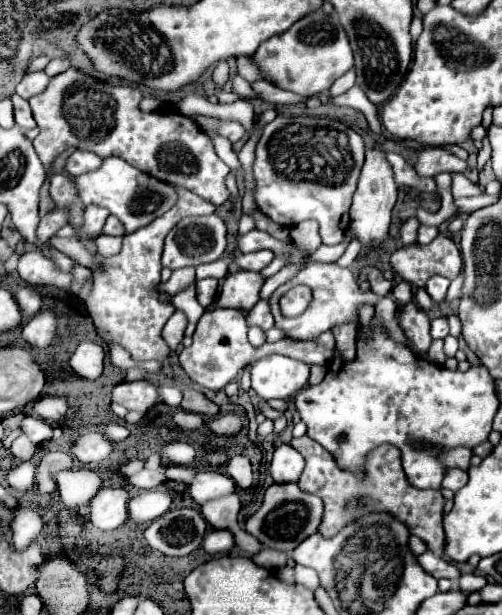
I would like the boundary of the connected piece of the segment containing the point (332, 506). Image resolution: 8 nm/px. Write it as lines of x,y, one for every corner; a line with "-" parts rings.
302,436
302,438
292,438
290,444
294,444
294,448
306,460
306,468
304,468
298,484
306,492
320,496
324,502
324,518
318,528
320,534
330,538
342,526
346,526
348,522
352,522
368,512
388,512
388,514
396,516
398,520
406,522
410,534
422,538
432,552
444,550
446,534
444,534
442,520
446,500
440,490
418,490
408,482
408,478
402,470
402,464
400,464
400,450
396,446
382,444
380,448
376,448
370,454
368,464
366,464
366,480
360,482
360,480
356,480
354,474
342,472
336,466
332,454
316,440

